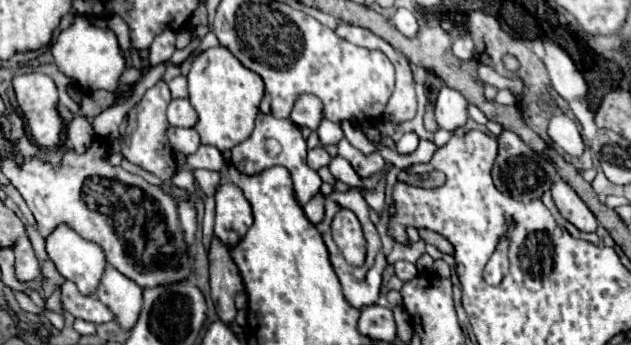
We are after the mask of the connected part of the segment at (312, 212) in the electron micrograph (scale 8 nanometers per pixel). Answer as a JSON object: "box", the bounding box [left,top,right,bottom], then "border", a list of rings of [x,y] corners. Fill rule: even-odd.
{"box":[304,194,324,224],"border":[[[316,194],[308,204],[304,204],[304,212],[312,224],[322,222],[324,220],[324,198],[322,198],[322,194]]]}

